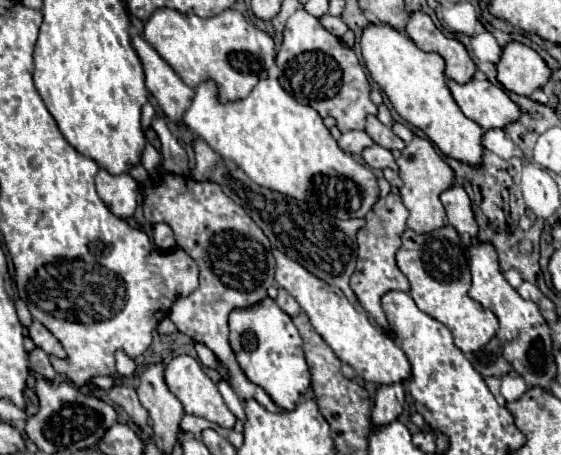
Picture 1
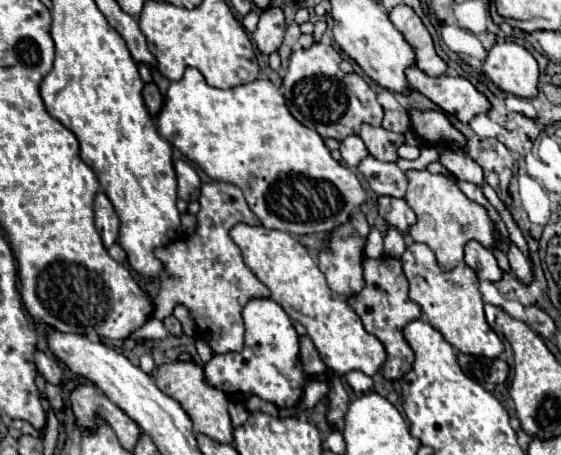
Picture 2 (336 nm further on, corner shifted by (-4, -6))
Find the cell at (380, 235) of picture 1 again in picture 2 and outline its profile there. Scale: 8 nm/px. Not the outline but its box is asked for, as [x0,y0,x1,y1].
[347,256,421,380]

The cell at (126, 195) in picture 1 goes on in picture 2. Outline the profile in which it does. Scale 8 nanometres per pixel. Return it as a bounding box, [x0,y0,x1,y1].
[95,192,119,248]

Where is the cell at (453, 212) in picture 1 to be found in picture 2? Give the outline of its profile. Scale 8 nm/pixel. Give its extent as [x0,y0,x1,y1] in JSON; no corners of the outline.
[465,240,503,282]

